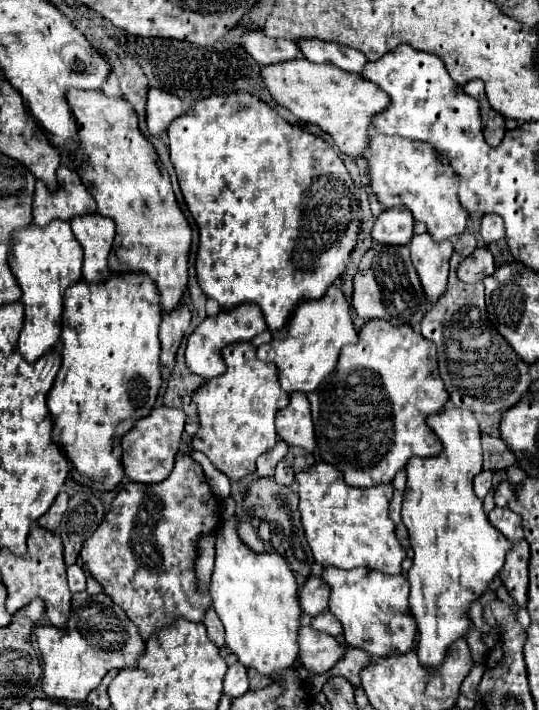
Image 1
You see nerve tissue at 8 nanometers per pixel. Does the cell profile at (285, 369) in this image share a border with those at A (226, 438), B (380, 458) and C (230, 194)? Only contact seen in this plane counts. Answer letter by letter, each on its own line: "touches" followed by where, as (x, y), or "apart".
A: touches (277, 371)
B: touches (336, 363)
C: touches (299, 305)

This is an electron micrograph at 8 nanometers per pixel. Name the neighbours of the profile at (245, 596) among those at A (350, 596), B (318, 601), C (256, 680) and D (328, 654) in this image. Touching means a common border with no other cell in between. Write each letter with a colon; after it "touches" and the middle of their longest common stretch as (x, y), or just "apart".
A: apart
B: touches (300, 602)
C: touches (260, 673)
D: touches (298, 643)

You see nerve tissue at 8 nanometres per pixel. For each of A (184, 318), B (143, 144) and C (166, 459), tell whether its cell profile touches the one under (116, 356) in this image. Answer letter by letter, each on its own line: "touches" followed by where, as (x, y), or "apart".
A: touches (159, 340)
B: touches (146, 279)
C: touches (126, 434)

